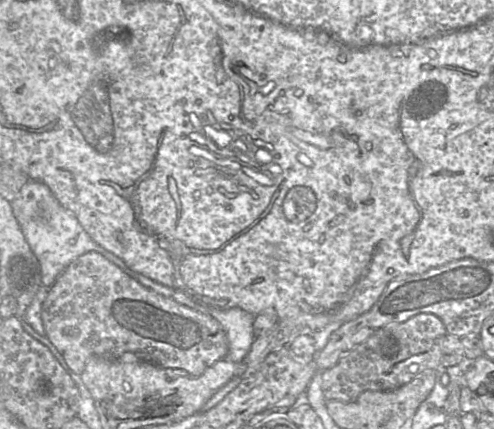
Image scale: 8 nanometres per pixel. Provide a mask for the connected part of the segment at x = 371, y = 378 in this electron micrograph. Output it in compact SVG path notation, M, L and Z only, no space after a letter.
M420 313L408 320L389 324L344 354L331 368L322 373L322 391L327 401L355 401L366 390L397 389L427 369L441 365L442 343L449 334L442 320L432 313Z

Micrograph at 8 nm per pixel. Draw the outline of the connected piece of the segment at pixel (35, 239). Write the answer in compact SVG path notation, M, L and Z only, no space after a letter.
M29 180L10 204L25 240L37 257L41 267L41 287L27 308L24 319L37 333L46 336L41 309L50 286L77 257L87 252L97 252L102 255L102 249L104 248L88 235L75 214L64 208L49 187L41 181Z

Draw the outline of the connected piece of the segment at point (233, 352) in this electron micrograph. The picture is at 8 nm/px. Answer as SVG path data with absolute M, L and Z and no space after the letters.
M238 307L209 309L208 315L219 322L227 335L229 349L225 359L235 363L243 362L254 341L255 316Z

